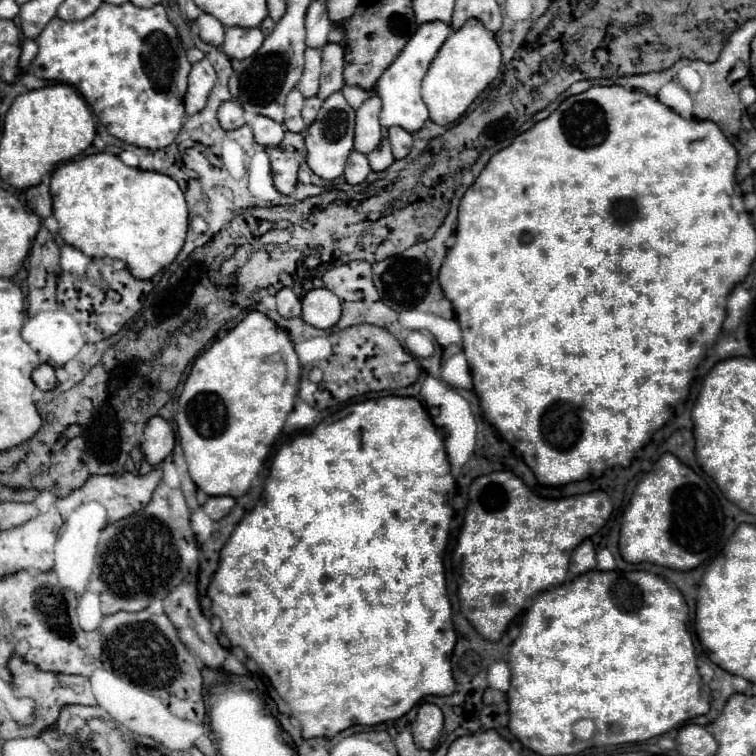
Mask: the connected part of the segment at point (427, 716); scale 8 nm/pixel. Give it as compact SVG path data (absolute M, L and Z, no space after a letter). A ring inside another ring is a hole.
M423 702L417 710L417 718L411 724L411 732L415 738L415 744L423 750L435 750L439 744L439 738L443 734L443 714L439 706Z

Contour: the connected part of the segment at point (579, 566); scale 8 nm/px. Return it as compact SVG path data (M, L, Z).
M583 540L583 544L579 544L579 548L575 548L575 552L571 554L571 564L569 564L569 572L571 574L583 574L589 572L597 566L595 562L595 548L591 540Z

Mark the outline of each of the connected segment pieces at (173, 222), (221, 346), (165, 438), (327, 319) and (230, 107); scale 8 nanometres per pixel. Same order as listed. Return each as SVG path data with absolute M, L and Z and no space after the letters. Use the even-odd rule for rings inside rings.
M101 152L57 166L51 174L49 188L53 198L53 216L59 224L57 232L61 240L91 258L107 256L123 260L129 272L139 280L153 278L161 268L169 266L183 248L189 224L187 202L179 184L167 174L131 168L125 166L117 156Z
M249 312L233 330L217 338L191 366L179 396L179 410L175 416L177 432L189 476L207 496L233 496L247 494L253 478L259 474L285 418L293 410L299 390L299 360L287 332L261 312Z
M153 416L145 424L145 434L141 442L141 450L147 462L151 466L157 466L159 462L163 462L167 454L173 452L173 446L175 446L175 434L171 424L161 416Z
M313 288L303 296L303 314L301 318L321 330L329 330L339 322L341 302L327 288Z
M235 102L221 104L221 108L219 108L219 124L225 130L235 130L235 128L243 126L245 118L243 118L243 110L239 108L239 104L235 104Z

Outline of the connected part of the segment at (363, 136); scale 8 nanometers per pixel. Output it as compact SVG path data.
M371 96L357 108L355 118L355 150L369 154L381 142L381 126L379 126L381 98Z

